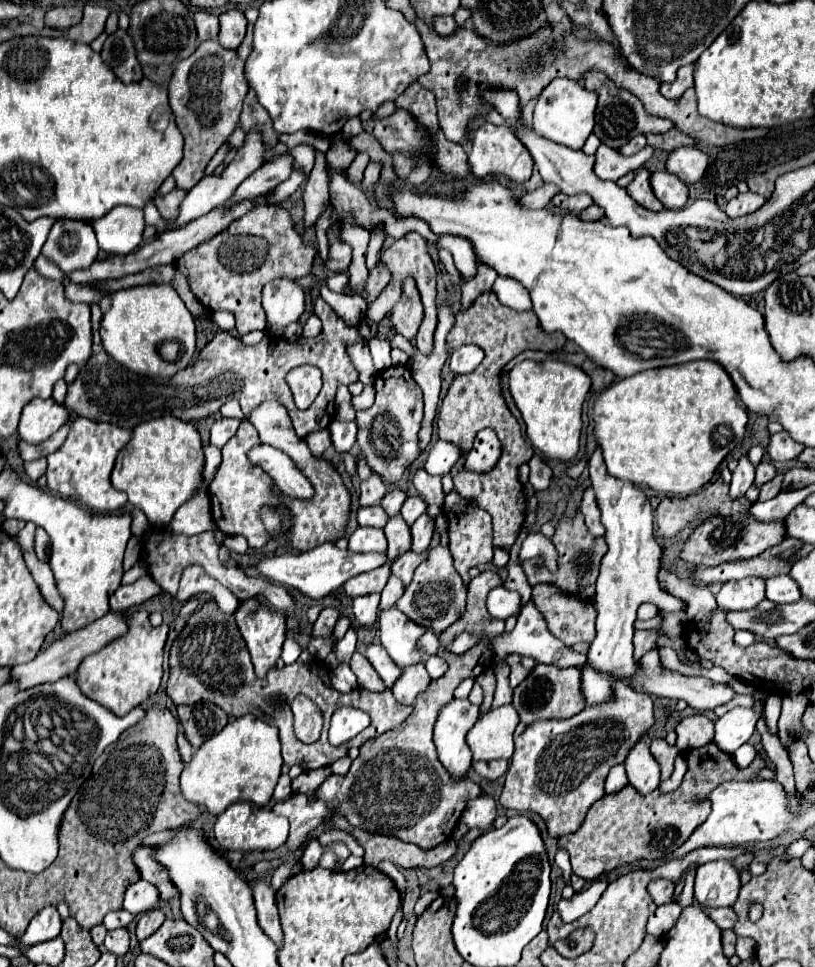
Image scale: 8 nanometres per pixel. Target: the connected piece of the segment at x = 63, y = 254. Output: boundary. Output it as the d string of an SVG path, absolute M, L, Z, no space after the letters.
M57 220L43 246L43 256L53 260L65 274L89 268L97 254L93 228L79 220Z

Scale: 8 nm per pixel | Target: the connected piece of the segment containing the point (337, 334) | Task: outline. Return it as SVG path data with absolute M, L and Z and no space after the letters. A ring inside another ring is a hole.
M317 298L315 300L315 314L323 320L323 332L317 336L317 338L297 338L297 340L285 340L285 338L263 338L261 342L253 344L253 346L247 346L243 344L241 340L237 340L235 336L227 334L227 332L219 332L197 356L197 360L177 372L175 376L171 378L153 378L153 376L141 376L141 374L135 374L127 368L121 368L119 362L115 362L105 350L99 352L99 354L93 354L89 358L89 362L79 370L77 378L69 384L69 390L67 390L67 396L65 396L65 402L63 406L71 412L75 412L77 416L81 418L89 418L89 420L95 420L95 422L109 422L109 424L117 424L121 428L127 428L127 430L133 430L137 424L141 422L147 422L147 420L153 420L153 418L159 418L159 416L175 416L175 418L181 418L185 422L195 422L199 418L205 418L209 414L215 414L219 412L221 408L221 392L233 392L233 396L241 402L241 408L245 414L249 414L255 406L259 406L263 400L277 400L281 402L291 420L293 420L293 428L297 432L299 438L305 438L307 434L315 432L315 430L321 430L321 428L327 428L329 422L335 418L335 392L337 392L337 386L339 384L351 384L357 380L357 370L353 368L347 352L345 352L345 346L359 340L359 334L357 334L357 328L349 328L341 318L337 318L337 314L323 302L323 298ZM301 364L311 364L311 366L317 366L323 374L323 388L317 396L317 400L313 402L313 406L309 410L299 410L295 404L293 404L293 396L291 396L291 390L285 382L285 376L291 368L295 366L301 366Z

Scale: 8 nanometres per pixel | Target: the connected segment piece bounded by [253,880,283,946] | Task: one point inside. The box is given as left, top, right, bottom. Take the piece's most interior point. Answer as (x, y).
(267, 915)

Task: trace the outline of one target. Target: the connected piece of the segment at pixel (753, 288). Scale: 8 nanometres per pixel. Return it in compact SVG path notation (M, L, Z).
M701 268L701 272L695 272L699 276L703 276L705 280L717 284L719 288L727 290L733 296L749 296L749 294L757 294L761 290L765 290L775 276L761 276L761 280L725 280L725 276L717 276L717 272L705 272Z

